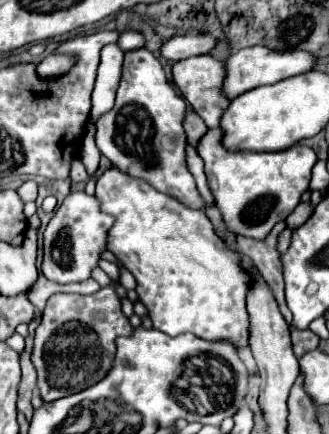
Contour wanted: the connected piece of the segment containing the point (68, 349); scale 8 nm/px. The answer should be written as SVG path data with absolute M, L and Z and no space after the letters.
M114 286L100 288L92 296L78 296L78 294L54 294L48 298L46 310L42 314L40 326L36 328L36 338L34 338L34 352L32 352L32 362L38 372L38 390L44 402L54 402L58 398L82 392L96 382L100 382L108 370L112 368L112 360L116 354L116 344L114 340L118 336L132 336L134 328L130 326L128 318L122 312L120 298L116 294Z

